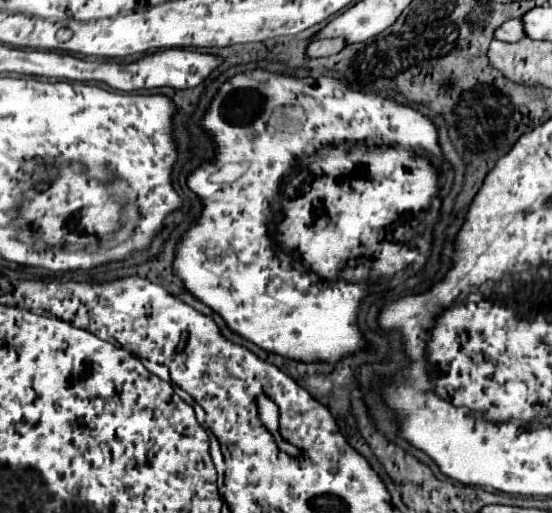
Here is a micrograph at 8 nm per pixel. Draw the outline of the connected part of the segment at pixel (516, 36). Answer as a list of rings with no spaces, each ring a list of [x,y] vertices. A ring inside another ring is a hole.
[[[510,19],[496,31],[496,39],[500,41],[520,41],[524,37],[524,23],[520,19]]]

